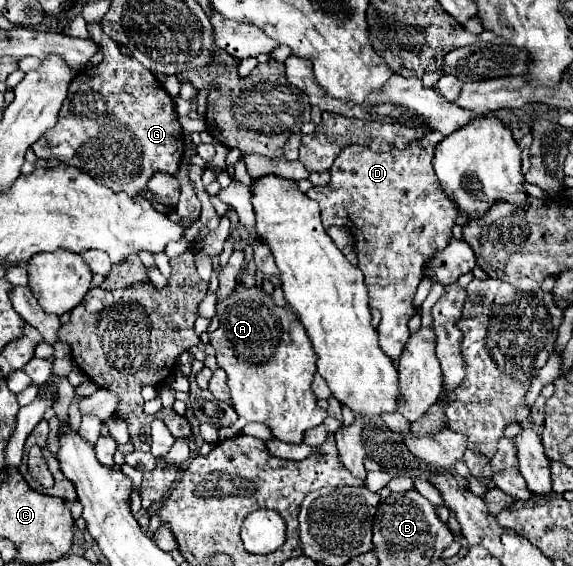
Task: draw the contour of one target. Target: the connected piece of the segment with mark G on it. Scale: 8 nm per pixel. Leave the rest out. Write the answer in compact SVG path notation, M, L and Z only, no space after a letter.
M101 23L87 25L91 35L97 37L103 51L103 61L73 77L69 83L67 99L59 111L57 125L43 133L43 137L31 147L39 159L59 159L67 165L79 167L81 171L89 173L95 181L107 185L113 191L125 191L129 197L141 197L141 191L147 187L147 181L157 173L177 175L179 165L183 161L185 141L183 129L179 125L175 105L163 85L155 79L155 75L137 63L133 57L127 57L119 51L115 41L109 41L101 29Z

